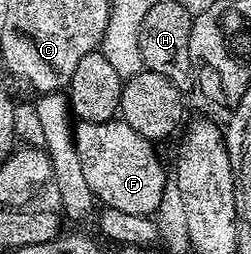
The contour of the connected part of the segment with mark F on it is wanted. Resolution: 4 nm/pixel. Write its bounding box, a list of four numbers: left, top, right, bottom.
[74,119,166,217]

